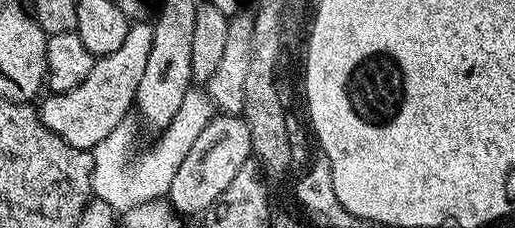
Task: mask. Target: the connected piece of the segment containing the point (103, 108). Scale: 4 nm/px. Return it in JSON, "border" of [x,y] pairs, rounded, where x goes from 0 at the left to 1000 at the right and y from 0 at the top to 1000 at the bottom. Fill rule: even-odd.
{"border":[[[266,88],[252,110],[247,158],[239,158],[239,193],[223,211],[223,228],[198,237],[186,259],[177,298],[177,320],[169,329],[169,351],[153,368],[153,386],[138,386],[138,404],[128,412],[95,412],[89,447],[76,465],[80,535],[107,596],[115,596],[130,632],[138,632],[155,658],[179,662],[181,645],[200,618],[204,601],[237,548],[241,522],[260,478],[270,404],[270,351],[278,351],[278,316],[285,303],[285,254],[293,228],[297,189],[297,118],[287,92]]]}

